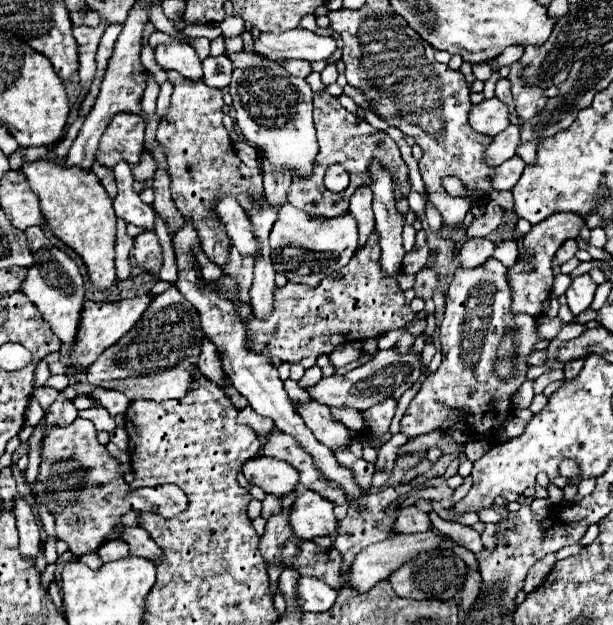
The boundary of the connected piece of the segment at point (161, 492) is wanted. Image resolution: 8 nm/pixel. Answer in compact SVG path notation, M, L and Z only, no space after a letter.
M75 418L69 426L51 426L43 438L43 454L41 454L41 476L47 480L37 480L33 484L35 490L35 500L39 504L45 504L49 512L55 516L55 528L57 528L57 538L69 544L69 550L75 556L83 556L89 552L97 552L103 542L107 542L109 534L115 532L121 524L121 516L129 510L139 510L139 512L153 512L163 518L175 518L187 508L187 496L179 490L175 484L163 484L163 486L153 486L153 488L131 488L121 474L121 464L115 456L107 452L103 444L99 444L95 426L91 420Z

